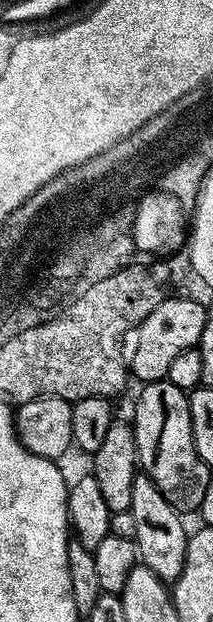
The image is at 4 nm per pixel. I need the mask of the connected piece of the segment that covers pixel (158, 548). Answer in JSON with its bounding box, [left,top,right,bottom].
[131,474,190,582]

